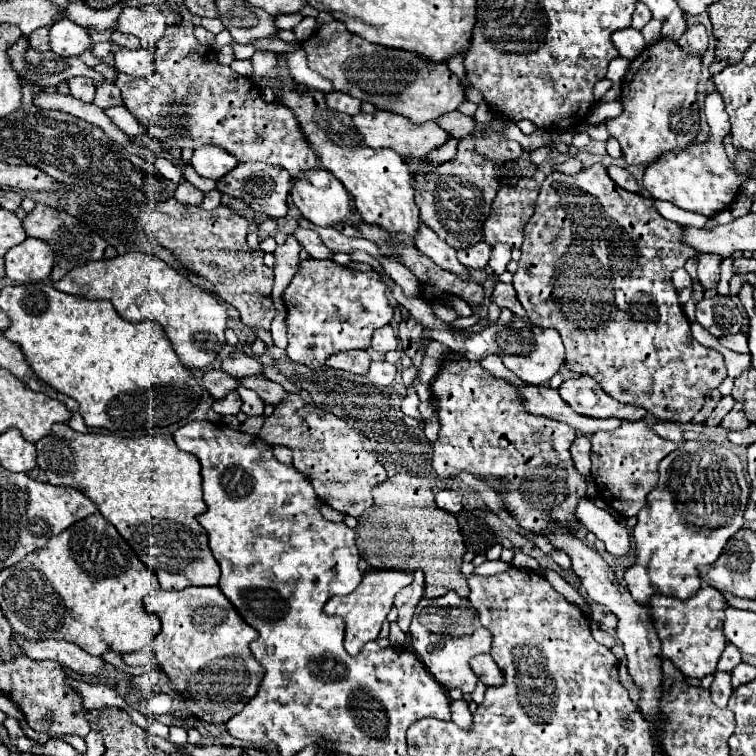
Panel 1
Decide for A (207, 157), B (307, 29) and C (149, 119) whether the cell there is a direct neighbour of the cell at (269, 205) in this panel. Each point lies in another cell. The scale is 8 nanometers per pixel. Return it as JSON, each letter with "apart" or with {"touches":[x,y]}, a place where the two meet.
{"A":{"touches":[227,172]},"B":"apart","C":{"touches":[269,164]}}

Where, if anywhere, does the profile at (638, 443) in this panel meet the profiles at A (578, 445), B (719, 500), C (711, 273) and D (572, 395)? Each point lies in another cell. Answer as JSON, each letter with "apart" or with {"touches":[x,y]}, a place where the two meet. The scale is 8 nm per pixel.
{"A":{"touches":[589,455]},"B":{"touches":[657,469]},"C":"apart","D":{"touches":[633,421]}}

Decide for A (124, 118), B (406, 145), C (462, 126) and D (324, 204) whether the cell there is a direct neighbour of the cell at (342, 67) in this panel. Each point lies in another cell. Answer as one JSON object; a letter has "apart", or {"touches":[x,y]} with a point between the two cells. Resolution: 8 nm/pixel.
{"A":"apart","B":{"touches":[405,117]},"C":{"touches":[445,113]},"D":"apart"}

